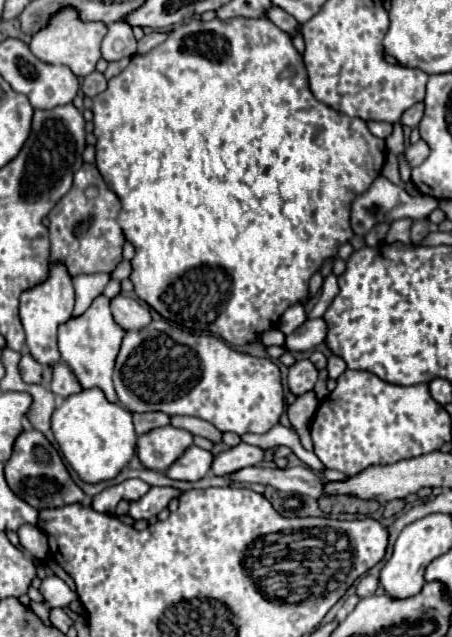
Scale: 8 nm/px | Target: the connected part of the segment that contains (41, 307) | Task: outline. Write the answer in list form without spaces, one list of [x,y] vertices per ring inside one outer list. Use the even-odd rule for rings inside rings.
[[[49,262],[47,278],[29,290],[23,290],[19,300],[21,300],[19,314],[27,334],[27,350],[31,352],[31,356],[35,356],[35,360],[39,360],[41,364],[51,364],[51,360],[61,360],[57,350],[57,326],[73,316],[73,302],[75,302],[73,282],[63,262]]]

